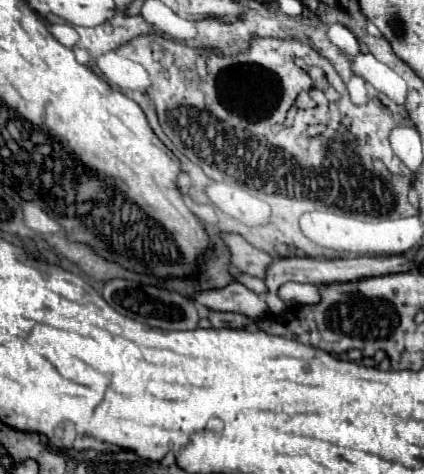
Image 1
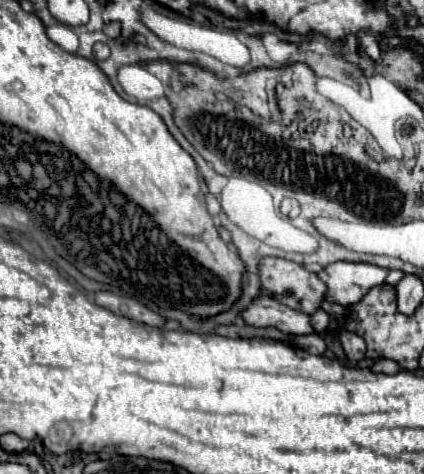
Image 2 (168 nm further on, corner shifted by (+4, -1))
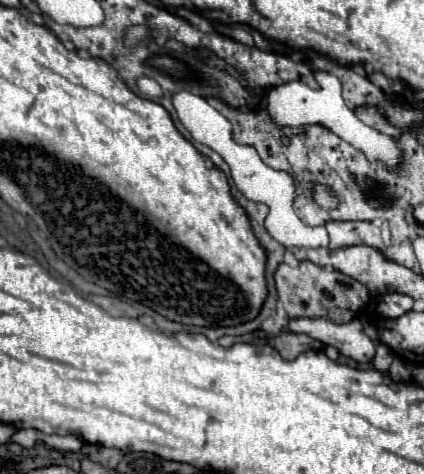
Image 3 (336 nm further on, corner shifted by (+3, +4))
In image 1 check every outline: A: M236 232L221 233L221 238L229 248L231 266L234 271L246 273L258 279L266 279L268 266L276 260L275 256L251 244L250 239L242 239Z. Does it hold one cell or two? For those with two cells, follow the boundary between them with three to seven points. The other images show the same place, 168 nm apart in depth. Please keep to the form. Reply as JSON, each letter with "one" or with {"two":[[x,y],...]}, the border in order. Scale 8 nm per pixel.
{"A":"one"}

